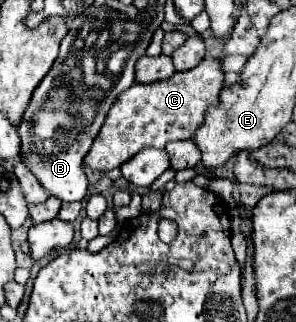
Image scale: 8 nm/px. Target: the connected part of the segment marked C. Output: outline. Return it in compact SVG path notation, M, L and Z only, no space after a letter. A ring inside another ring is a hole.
M204 58L196 68L176 72L168 80L134 84L130 90L122 92L110 108L110 114L106 116L106 122L102 124L102 130L84 162L92 170L106 172L122 166L144 148L162 150L172 140L192 138L194 130L204 122L206 108L218 106L220 102L220 92L224 88L224 72L220 64L222 62L218 58Z

